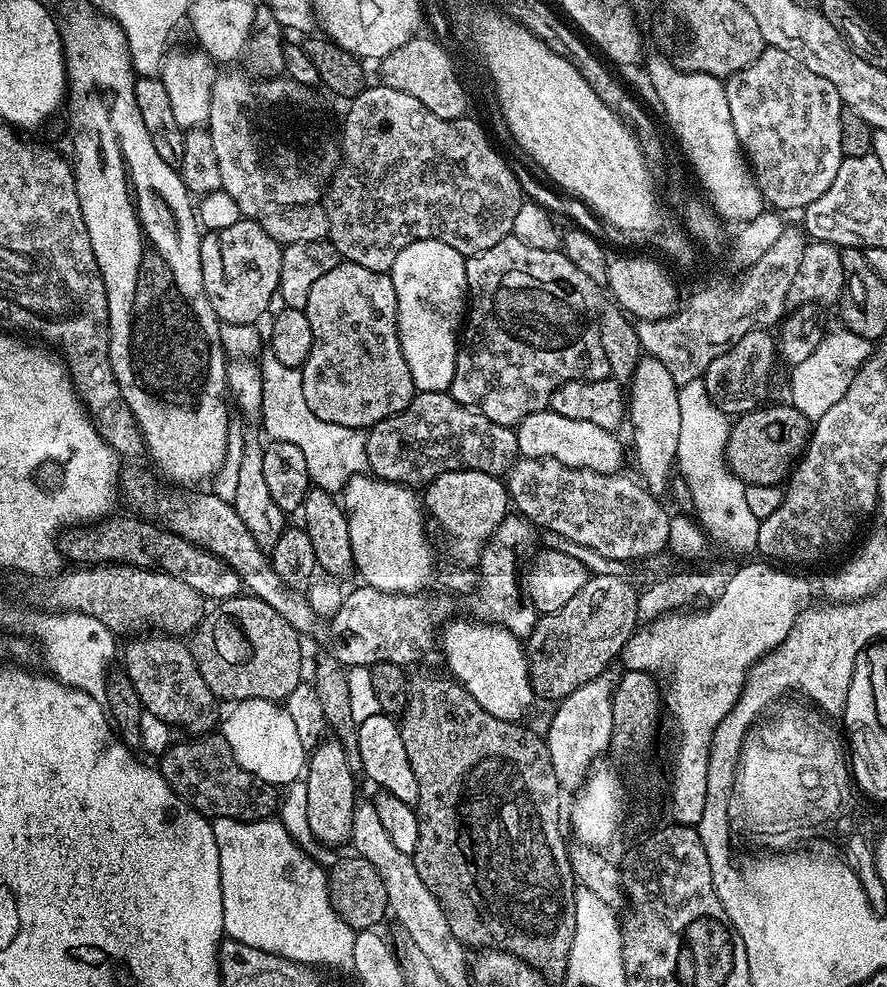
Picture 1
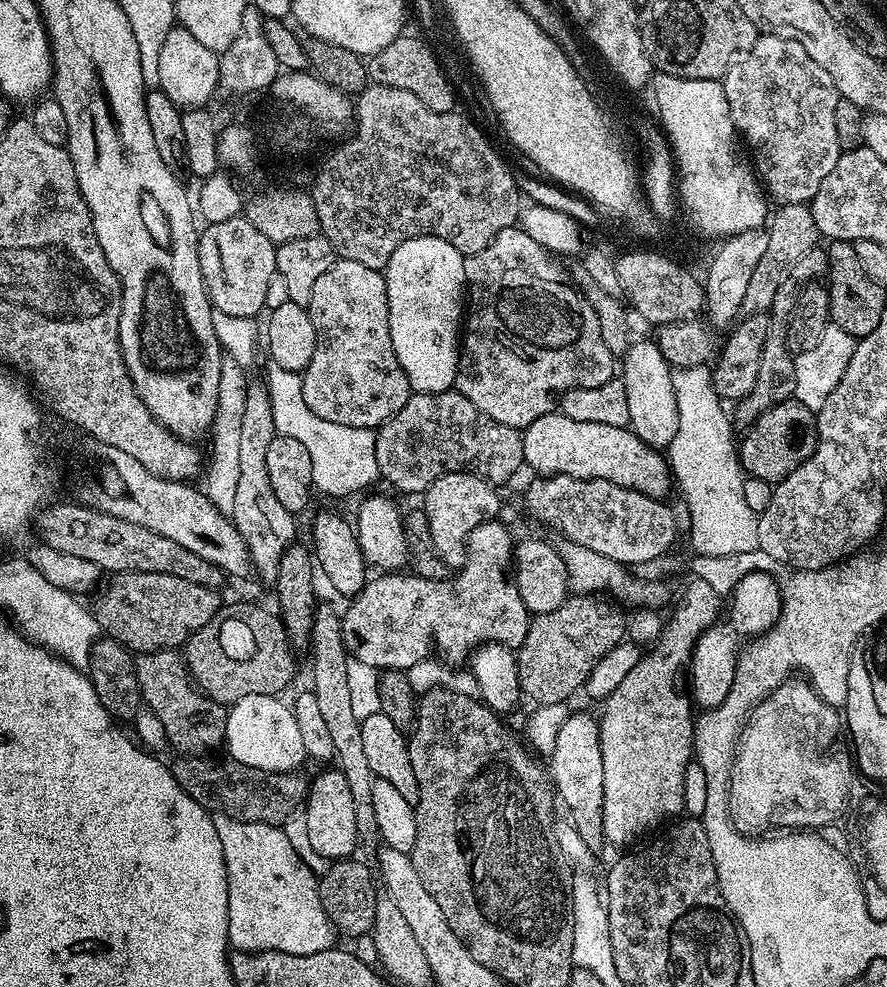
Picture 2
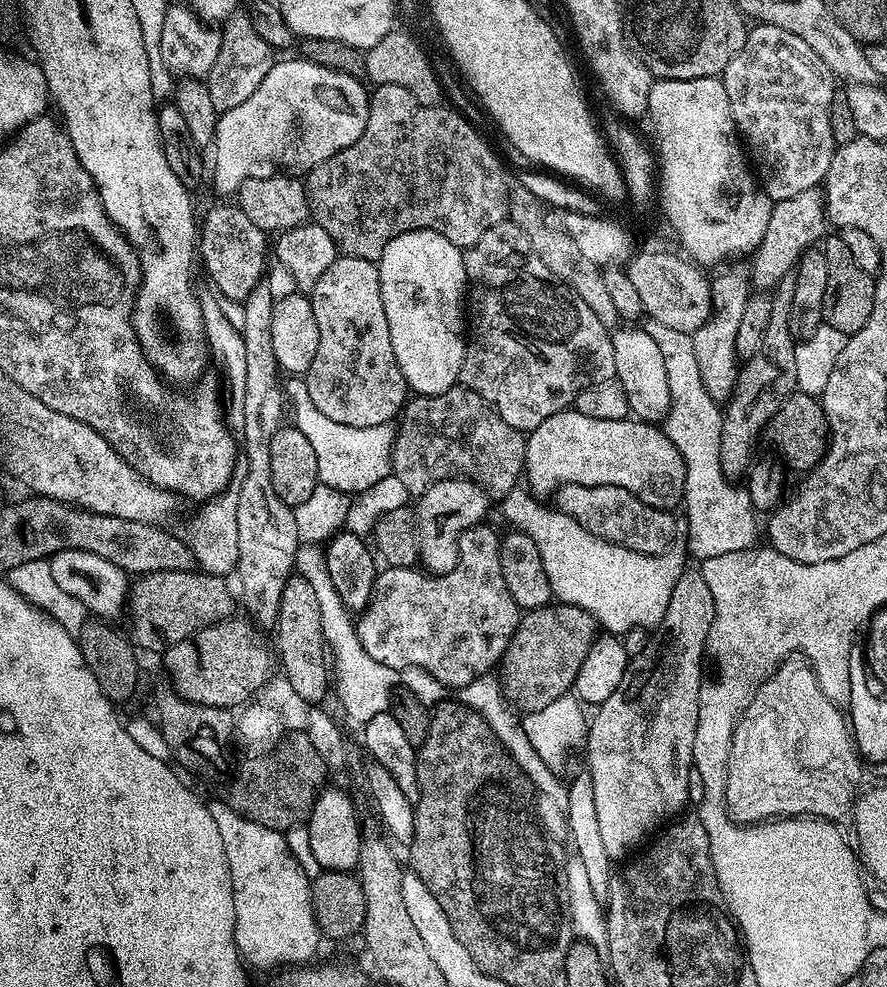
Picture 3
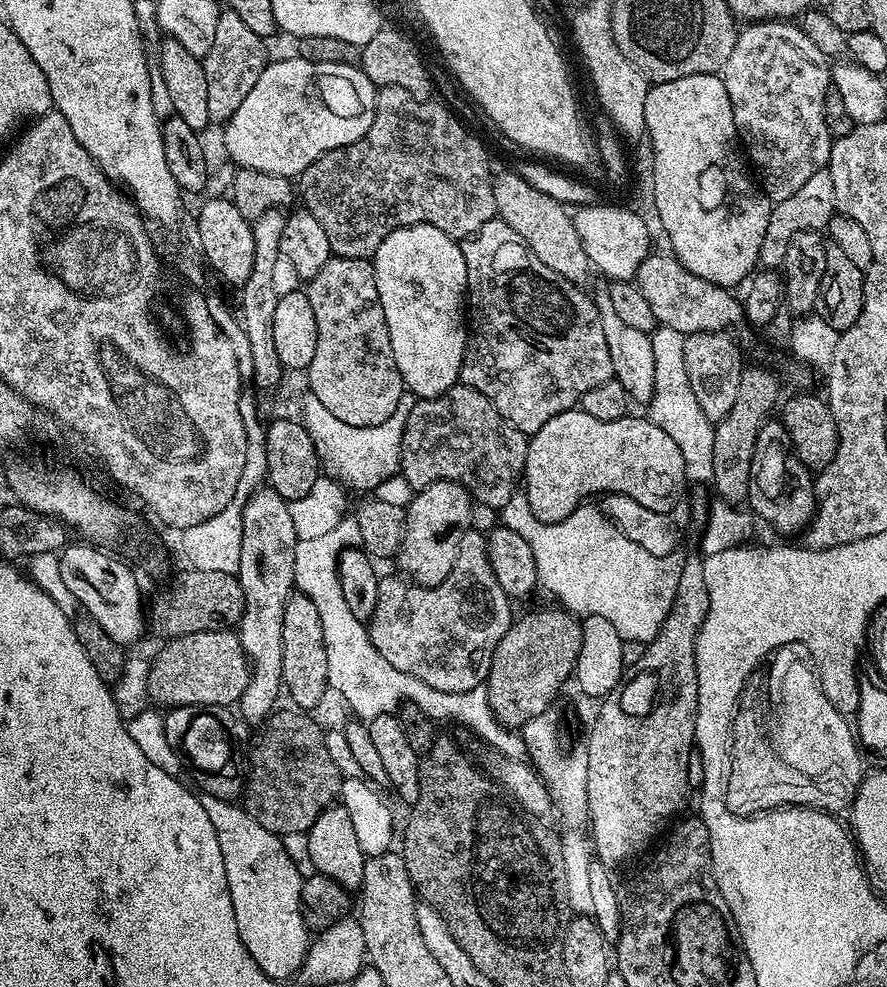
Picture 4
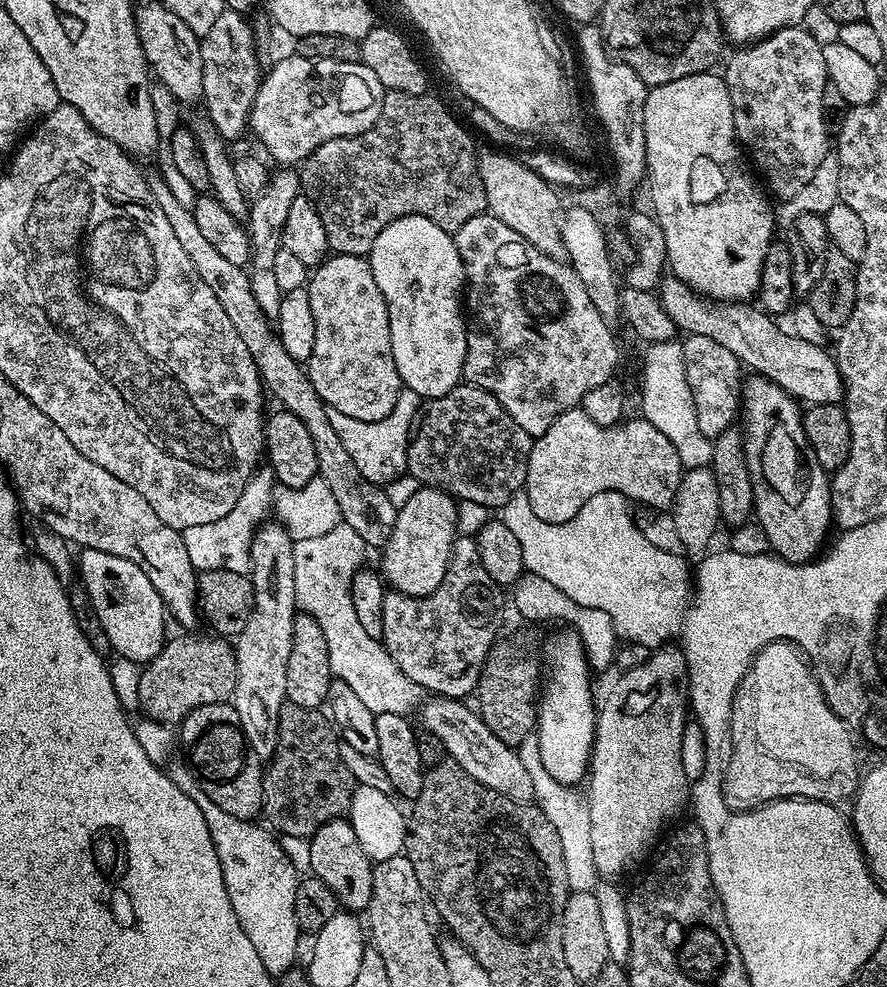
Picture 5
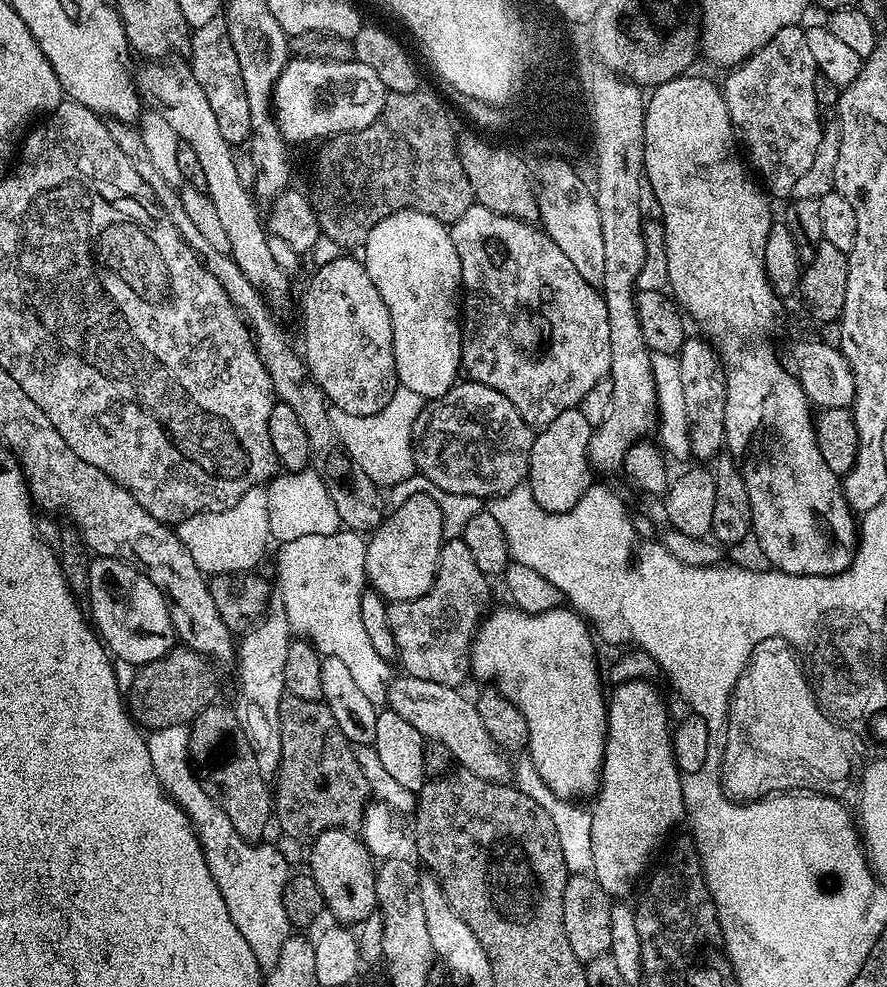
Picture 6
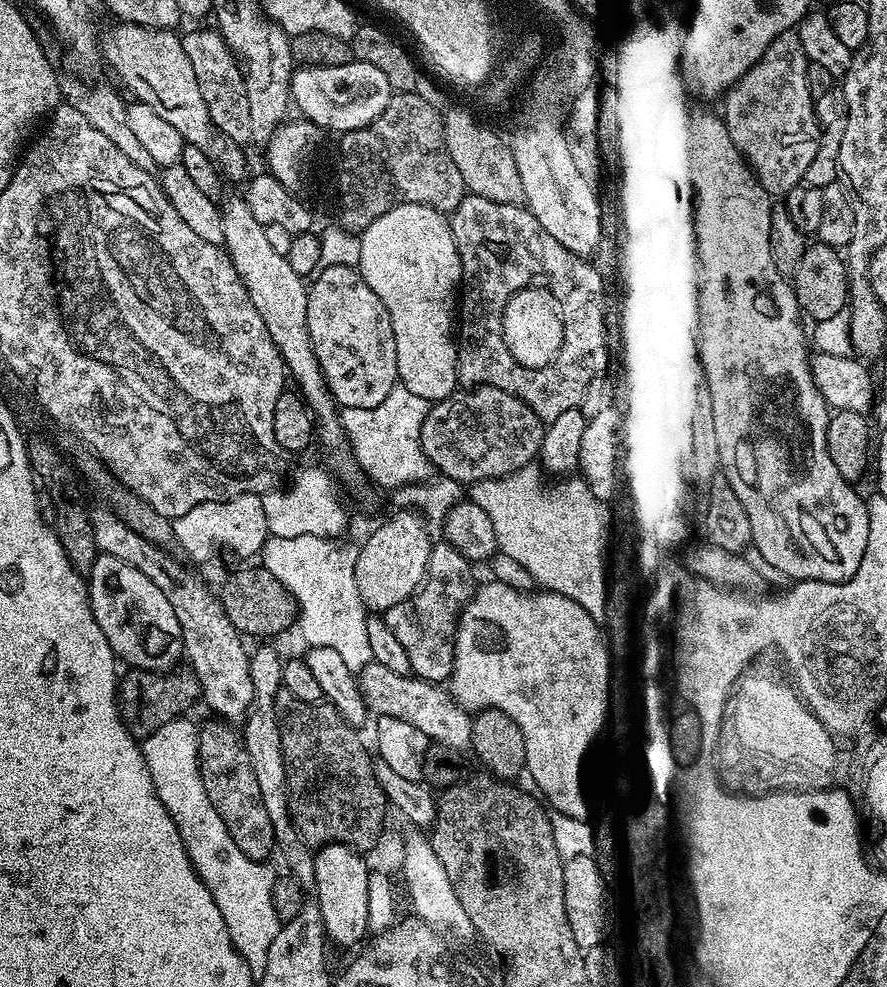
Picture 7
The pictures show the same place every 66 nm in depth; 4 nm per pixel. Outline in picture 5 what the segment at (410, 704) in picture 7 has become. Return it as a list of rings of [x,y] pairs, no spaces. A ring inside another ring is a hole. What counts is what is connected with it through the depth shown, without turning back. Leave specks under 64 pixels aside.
[[[433,695],[425,699],[418,708],[420,720],[424,723],[421,724],[423,731],[434,734],[434,738],[442,741],[447,759],[462,766],[470,778],[510,798],[515,804],[531,805],[534,786],[530,783],[530,774],[522,766],[522,758],[518,758],[515,747],[497,738],[475,707],[467,708],[464,704],[467,703],[463,699],[451,700],[448,696]]]

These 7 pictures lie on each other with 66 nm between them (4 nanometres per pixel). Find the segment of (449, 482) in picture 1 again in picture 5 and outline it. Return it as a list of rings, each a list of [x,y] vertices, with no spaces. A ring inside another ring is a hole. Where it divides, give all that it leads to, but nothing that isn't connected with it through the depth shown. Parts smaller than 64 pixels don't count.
[[[420,486],[417,492],[398,509],[392,533],[382,547],[384,557],[381,558],[380,564],[378,563],[379,571],[385,581],[395,591],[407,596],[429,596],[438,590],[438,586],[442,586],[442,578],[448,569],[448,559],[452,557],[454,545],[458,539],[457,505],[457,501],[440,488]]]

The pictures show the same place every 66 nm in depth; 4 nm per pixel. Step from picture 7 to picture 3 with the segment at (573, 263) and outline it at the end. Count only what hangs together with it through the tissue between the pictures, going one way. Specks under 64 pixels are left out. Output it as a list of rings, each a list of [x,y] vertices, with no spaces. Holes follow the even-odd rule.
[[[505,222],[498,226],[490,226],[490,230],[486,230],[486,234],[482,234],[482,238],[478,238],[478,242],[474,242],[474,246],[470,246],[464,252],[464,269],[468,279],[466,288],[466,320],[470,325],[470,331],[466,336],[464,365],[460,371],[459,383],[463,387],[474,390],[474,394],[481,396],[499,414],[502,422],[510,422],[510,426],[514,426],[519,432],[530,433],[538,426],[542,426],[542,422],[546,422],[546,418],[571,409],[582,390],[586,390],[598,382],[606,382],[615,377],[612,332],[606,326],[602,326],[602,322],[598,322],[598,317],[594,315],[594,310],[590,310],[590,306],[586,306],[586,302],[582,302],[582,298],[578,298],[578,294],[574,294],[574,290],[567,288],[557,276],[550,274],[550,270],[546,270],[542,258],[538,258],[538,254],[534,254],[532,243],[528,241],[528,237],[516,224]],[[530,360],[540,362],[542,368],[520,368],[520,366],[530,366]]]

